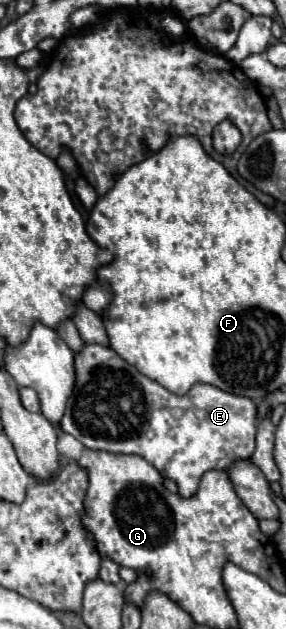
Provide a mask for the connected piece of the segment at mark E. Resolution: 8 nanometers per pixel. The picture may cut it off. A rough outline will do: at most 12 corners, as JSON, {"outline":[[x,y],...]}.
{"outline":[[101,344],[75,352],[61,432],[141,454],[179,494],[251,458],[257,402],[177,396]]}

